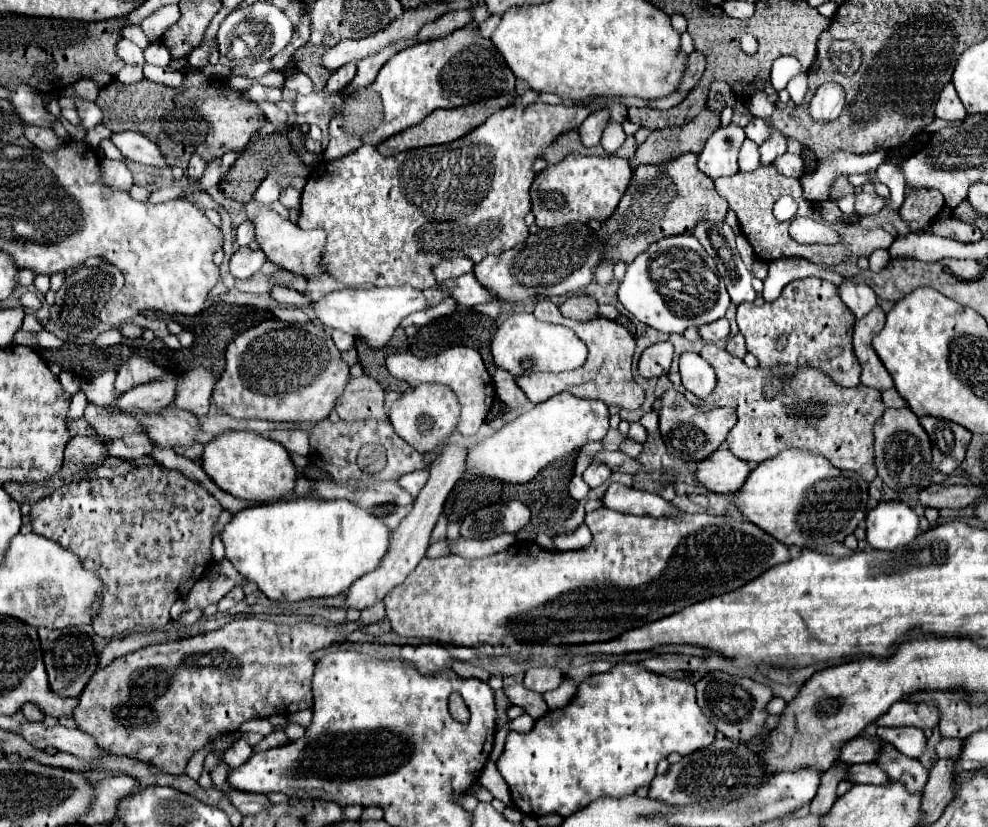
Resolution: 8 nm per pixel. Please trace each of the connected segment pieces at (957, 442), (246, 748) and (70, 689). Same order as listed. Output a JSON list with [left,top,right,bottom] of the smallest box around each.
[[920,417,972,475],[222,739,252,769],[38,627,98,697]]

